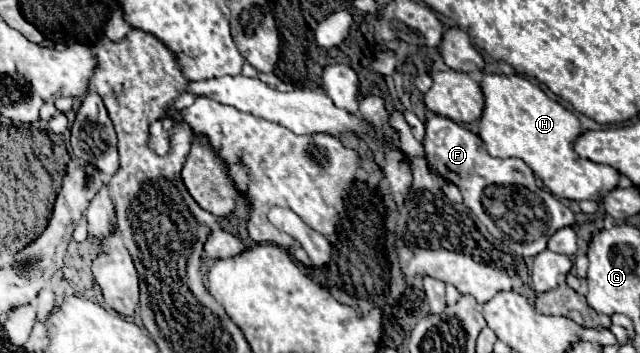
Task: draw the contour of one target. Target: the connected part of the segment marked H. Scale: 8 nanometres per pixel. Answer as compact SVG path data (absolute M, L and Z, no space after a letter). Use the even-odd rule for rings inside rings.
M484 74L480 86L486 106L482 118L478 120L478 136L482 138L490 156L522 158L544 182L544 186L558 198L576 202L602 200L602 196L618 186L620 174L614 168L590 160L578 160L578 154L574 152L574 140L582 132L578 118L562 104L548 98L540 86L516 74Z

